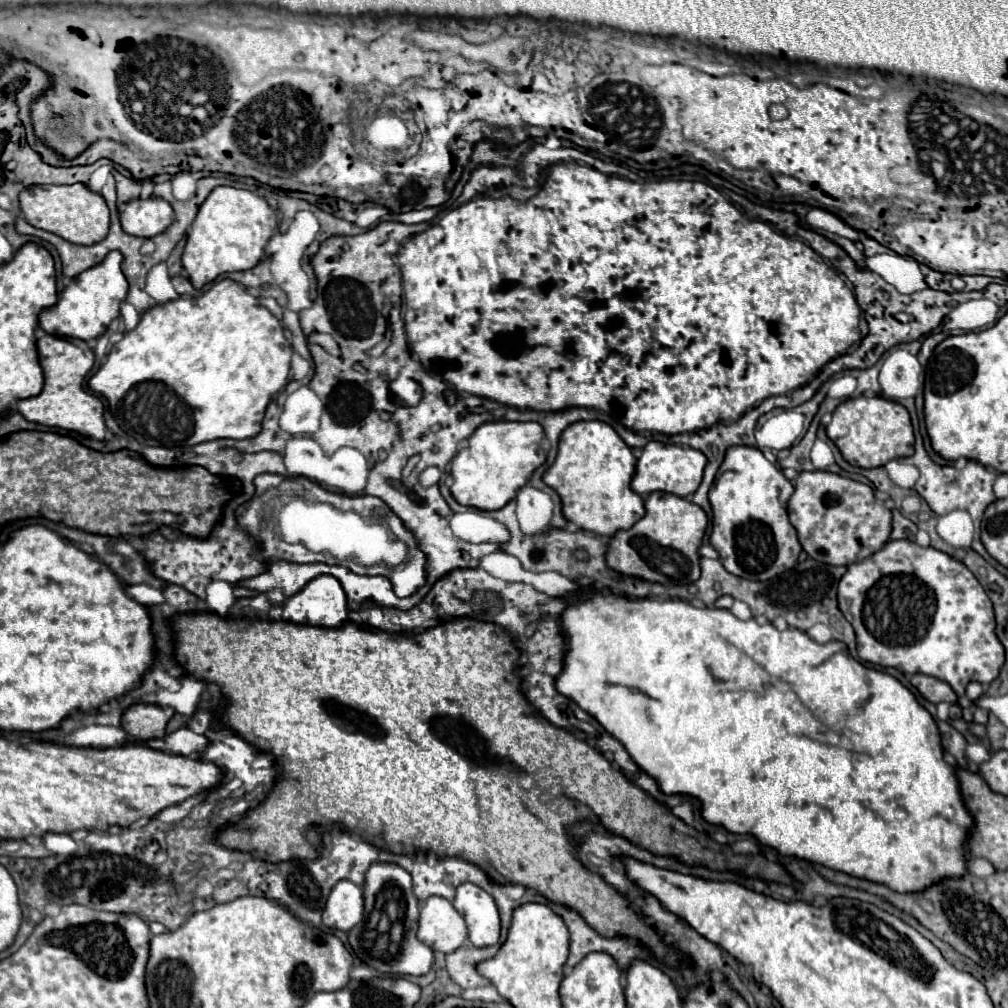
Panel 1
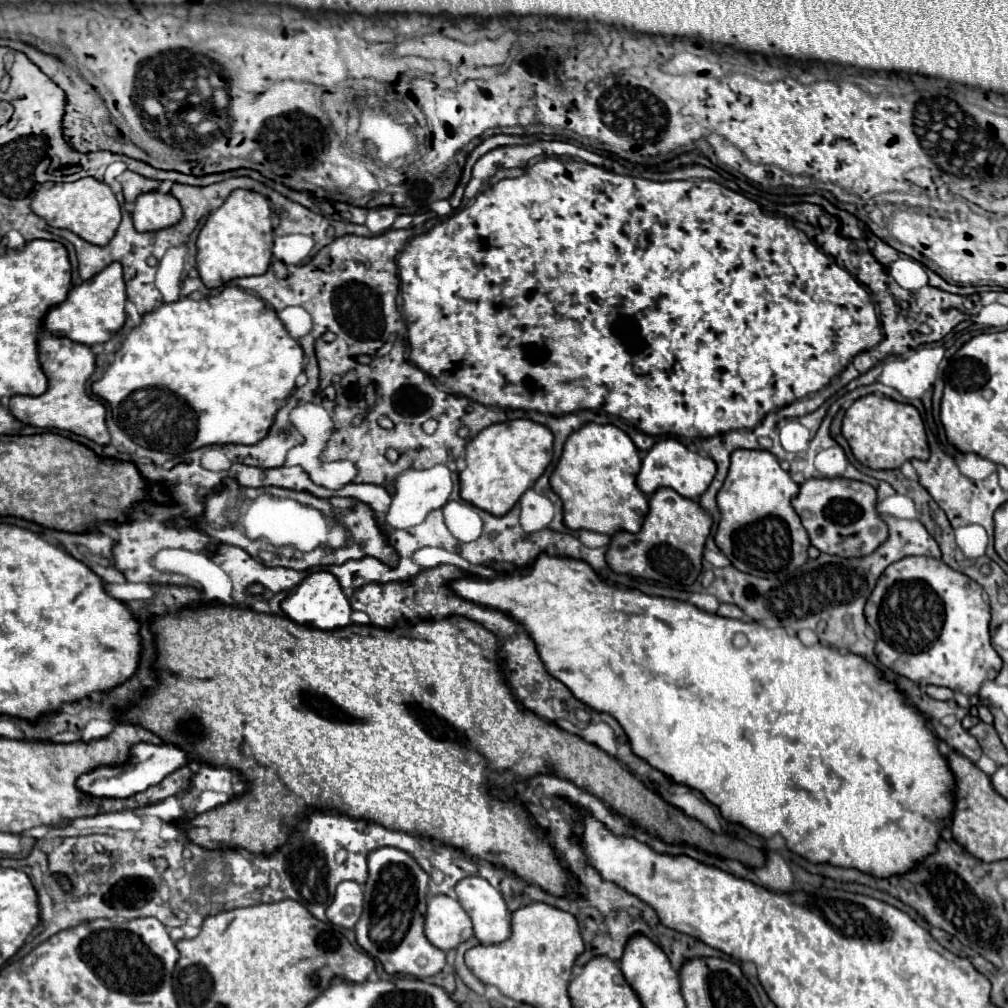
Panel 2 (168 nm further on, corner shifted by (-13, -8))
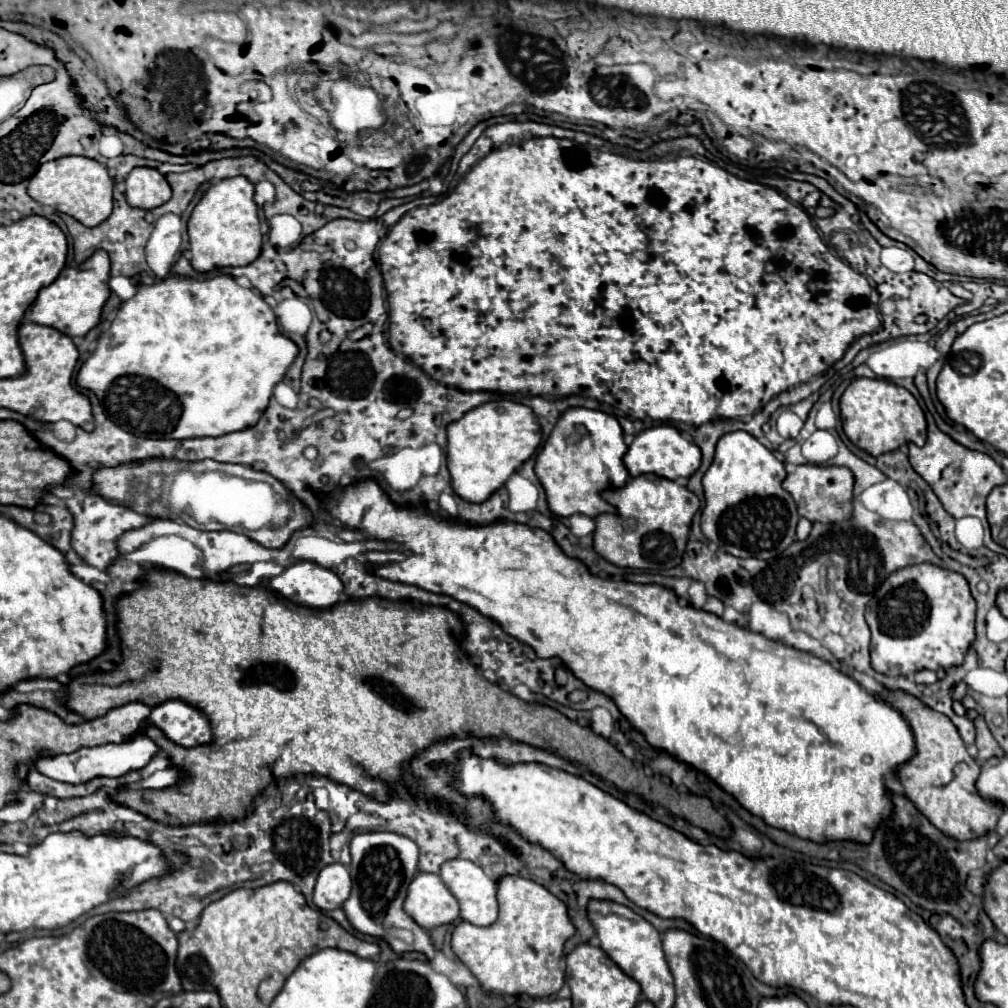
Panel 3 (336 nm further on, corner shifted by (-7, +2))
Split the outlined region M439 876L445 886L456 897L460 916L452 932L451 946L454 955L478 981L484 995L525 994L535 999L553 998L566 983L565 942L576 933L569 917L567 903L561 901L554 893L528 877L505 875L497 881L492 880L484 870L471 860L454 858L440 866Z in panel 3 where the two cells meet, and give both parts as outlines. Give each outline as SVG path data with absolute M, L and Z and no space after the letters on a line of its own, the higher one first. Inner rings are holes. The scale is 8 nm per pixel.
M454 858L440 866L439 876L456 897L460 909L459 919L466 920L474 926L490 926L498 919L497 881L487 876L478 864L471 860Z
M505 875L497 880L498 919L490 926L474 926L466 920L457 920L452 932L451 946L454 955L478 981L484 995L525 994L535 999L553 998L566 983L565 942L576 933L569 917L567 903L561 901L554 893L528 877Z

